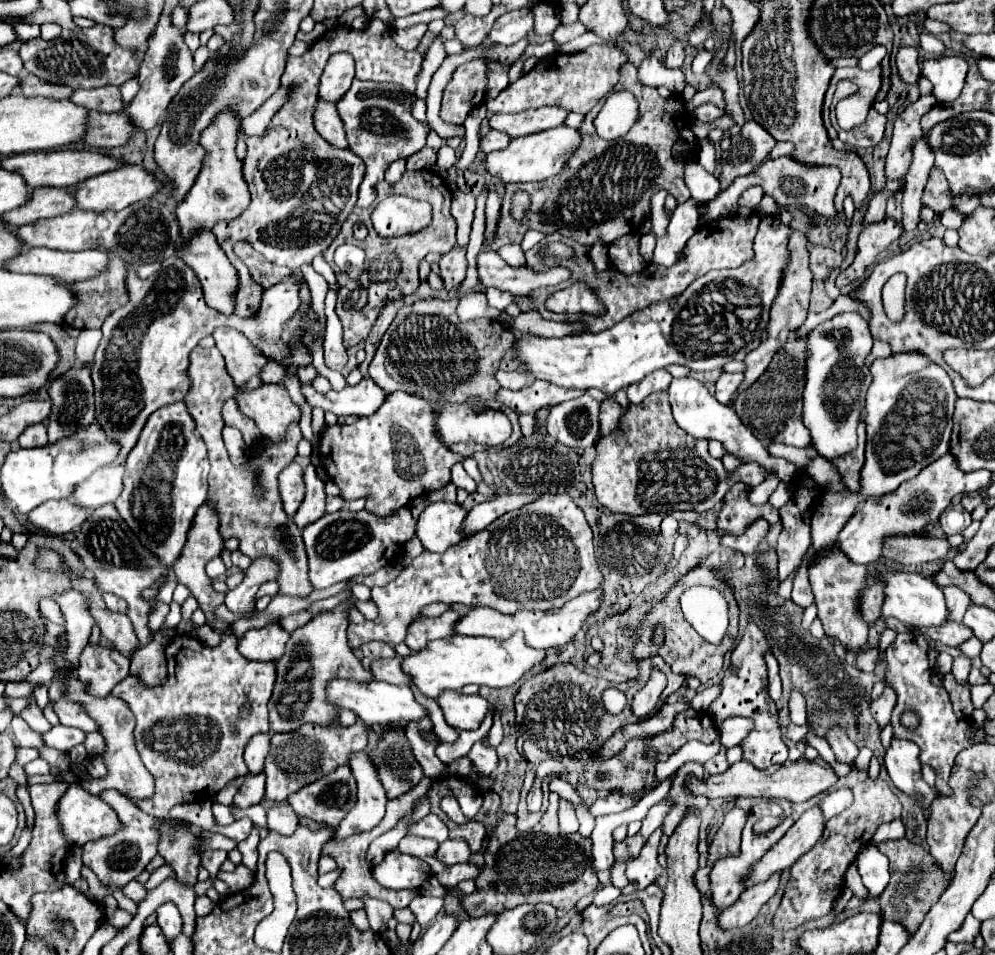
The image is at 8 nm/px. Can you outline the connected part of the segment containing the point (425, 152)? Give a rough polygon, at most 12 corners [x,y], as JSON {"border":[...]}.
{"border":[[425,147],[406,159],[407,170],[436,163],[437,152]]}

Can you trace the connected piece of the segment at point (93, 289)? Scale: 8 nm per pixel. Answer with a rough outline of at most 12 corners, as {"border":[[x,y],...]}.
{"border":[[111,256],[111,272],[73,284],[83,304],[65,322],[101,328],[129,302],[127,264]]}

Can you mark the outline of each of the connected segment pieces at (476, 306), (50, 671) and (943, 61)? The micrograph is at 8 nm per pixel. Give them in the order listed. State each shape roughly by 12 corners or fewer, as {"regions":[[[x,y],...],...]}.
{"regions":[[[469,292],[459,300],[459,318],[499,318],[485,292]],[[43,660],[27,682],[49,684],[55,674],[55,660]],[[963,56],[925,60],[937,102],[959,98],[969,64]]]}

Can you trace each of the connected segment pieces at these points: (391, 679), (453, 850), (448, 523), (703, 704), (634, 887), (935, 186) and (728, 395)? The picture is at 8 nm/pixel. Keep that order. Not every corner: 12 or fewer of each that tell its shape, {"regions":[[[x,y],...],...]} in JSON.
{"regions":[[[403,658],[377,660],[371,666],[375,680],[387,684],[409,684]],[[445,840],[437,858],[443,864],[471,860],[471,848],[465,840]],[[433,502],[417,520],[429,552],[463,542],[467,510]],[[719,684],[699,690],[691,700],[695,710],[707,710],[719,696]],[[663,830],[649,836],[649,844],[633,862],[627,862],[631,894],[659,882],[665,870],[657,864],[657,846]],[[933,166],[923,190],[923,206],[941,214],[953,208],[943,170]],[[721,372],[715,398],[729,402],[743,382],[743,374]]]}

